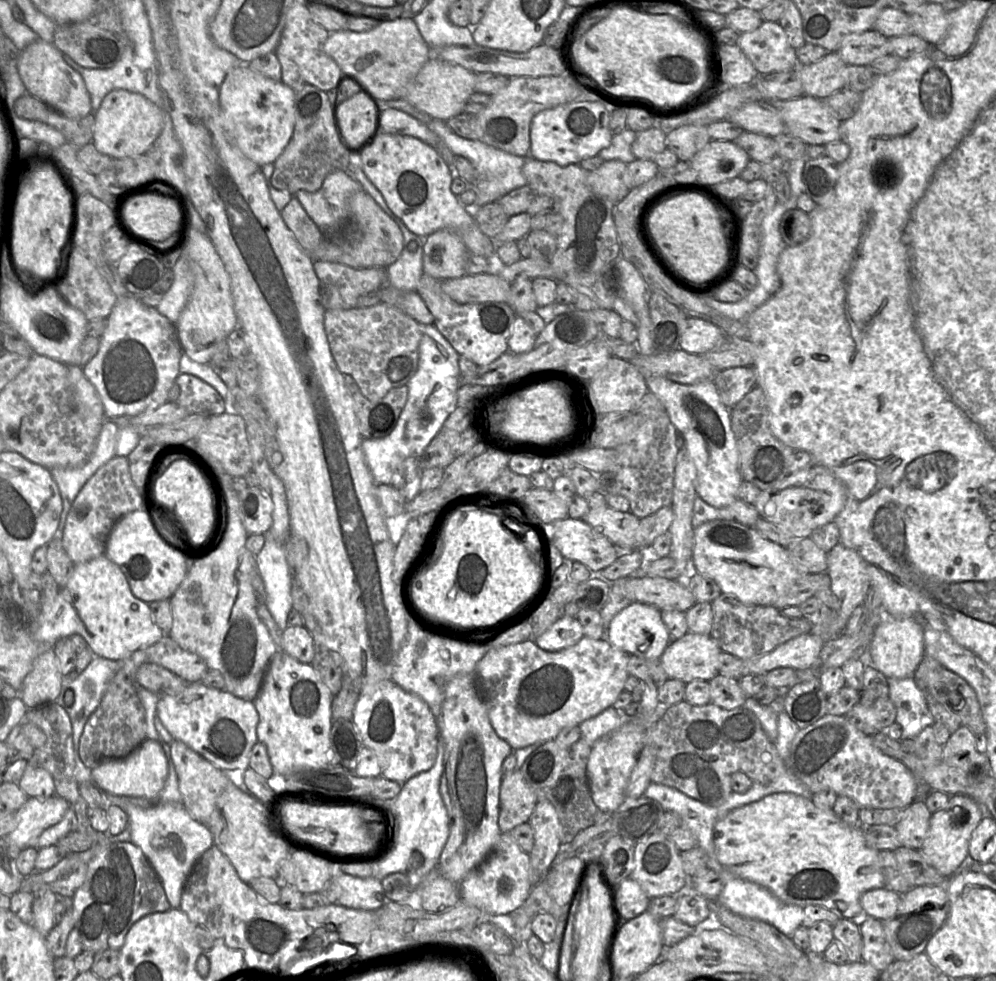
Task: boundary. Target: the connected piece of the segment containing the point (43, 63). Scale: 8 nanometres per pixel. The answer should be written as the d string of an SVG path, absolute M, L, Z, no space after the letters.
M41 39L21 51L18 60L19 76L28 93L66 117L79 119L91 112L91 98L82 76L64 60L64 54Z

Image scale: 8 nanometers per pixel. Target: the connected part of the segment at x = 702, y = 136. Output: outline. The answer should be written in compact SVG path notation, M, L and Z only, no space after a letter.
M681 126L668 129L666 135L666 147L678 157L679 161L685 162L689 162L710 141L711 137L706 126Z

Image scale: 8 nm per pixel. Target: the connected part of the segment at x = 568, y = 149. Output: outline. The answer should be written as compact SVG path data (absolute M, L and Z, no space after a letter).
M573 101L546 109L534 116L530 125L529 156L560 166L579 164L598 156L612 141L610 107L601 101Z

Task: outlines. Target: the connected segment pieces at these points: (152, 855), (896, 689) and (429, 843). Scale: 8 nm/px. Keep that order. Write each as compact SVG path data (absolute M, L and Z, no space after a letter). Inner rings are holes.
M156 800L149 807L127 804L123 808L128 815L128 828L131 842L141 848L148 861L160 878L171 908L179 908L183 887L195 864L202 854L214 845L213 835L208 826L196 819L185 809L182 803L161 803Z
M913 677L887 678L889 698L896 707L895 722L901 726L901 740L915 738L935 722L923 692Z
M438 731L438 749L434 765L428 771L421 772L403 783L400 793L394 799L375 799L379 803L387 806L395 816L397 834L396 840L377 858L377 863L372 865L373 875L371 877L375 877L381 881L384 877L391 873L403 873L407 876L411 888L415 889L422 882L424 877L437 867L439 857L449 836L449 817L439 791L443 769L444 745L442 741L440 741ZM414 851L419 851L423 855L423 863L417 868L409 869L410 857Z

